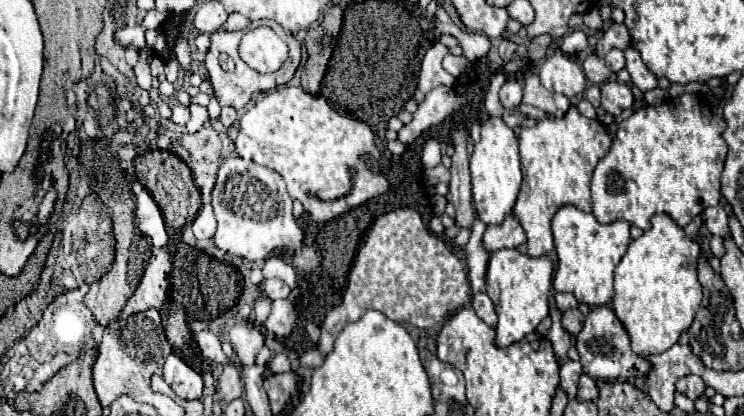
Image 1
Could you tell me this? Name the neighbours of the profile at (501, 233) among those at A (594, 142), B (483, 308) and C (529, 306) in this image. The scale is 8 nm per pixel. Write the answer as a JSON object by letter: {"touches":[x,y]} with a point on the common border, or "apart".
{"A":{"touches":[521,227]},"B":"apart","C":{"touches":[505,247]}}

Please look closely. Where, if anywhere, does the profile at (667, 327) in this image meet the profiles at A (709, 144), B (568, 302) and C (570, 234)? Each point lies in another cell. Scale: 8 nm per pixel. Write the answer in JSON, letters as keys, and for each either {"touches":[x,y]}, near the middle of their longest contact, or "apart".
{"A":{"touches":[667,215]},"B":"apart","C":{"touches":[615,268]}}

